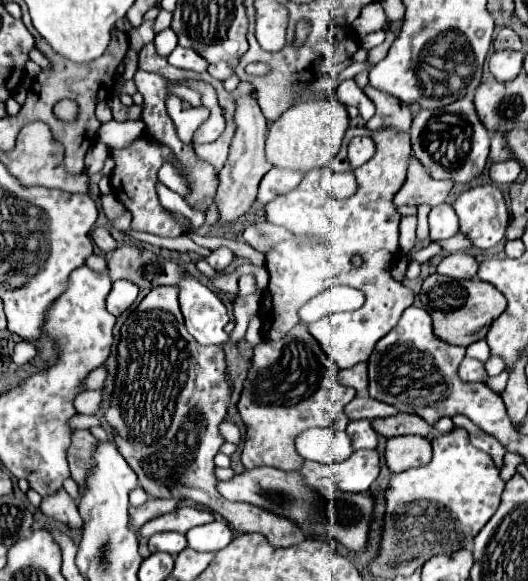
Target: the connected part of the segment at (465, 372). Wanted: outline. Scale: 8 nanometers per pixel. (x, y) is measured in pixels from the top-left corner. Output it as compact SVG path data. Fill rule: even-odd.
M465 357L459 365L459 377L463 381L487 381L487 371L484 363L471 357Z

